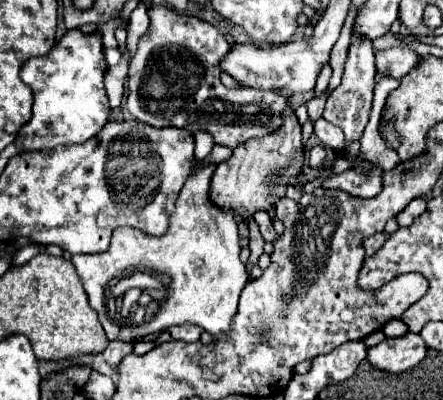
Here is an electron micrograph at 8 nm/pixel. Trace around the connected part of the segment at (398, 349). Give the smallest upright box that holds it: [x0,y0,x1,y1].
[368,332,426,374]

